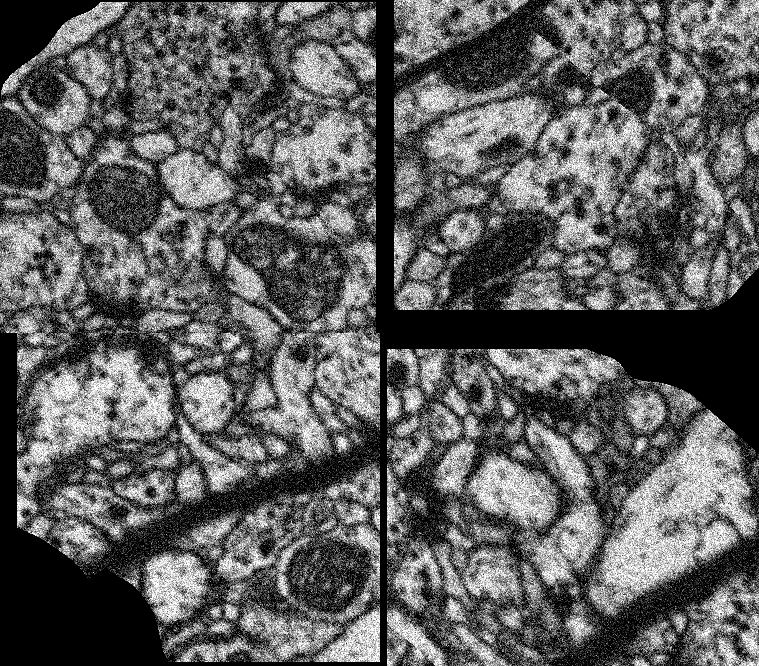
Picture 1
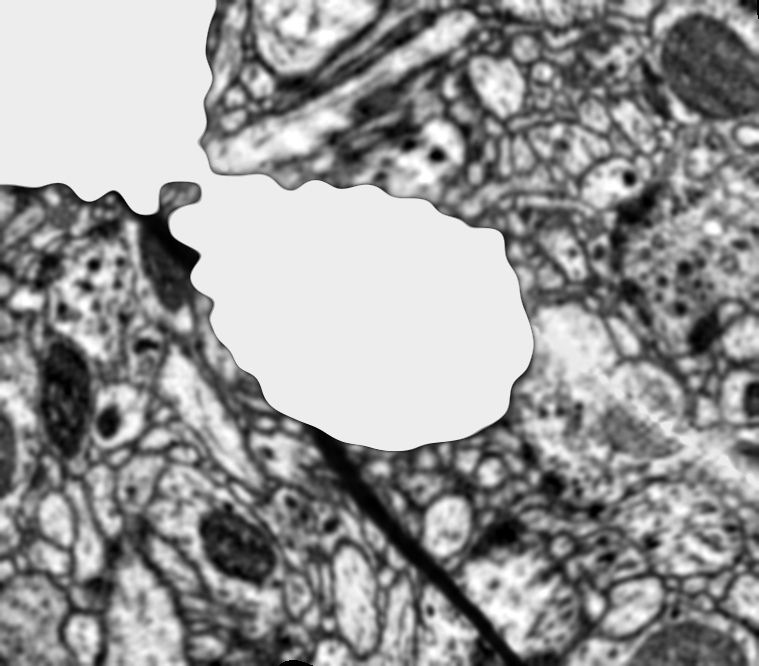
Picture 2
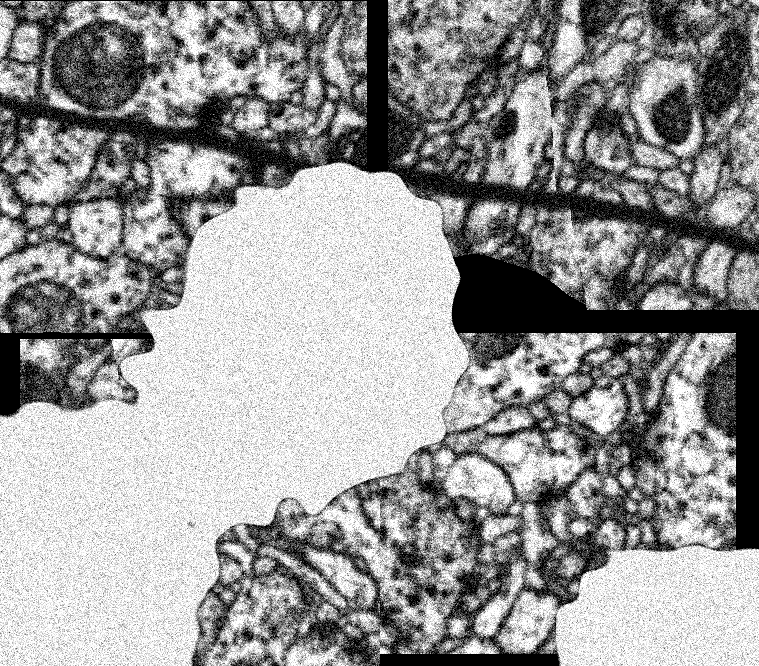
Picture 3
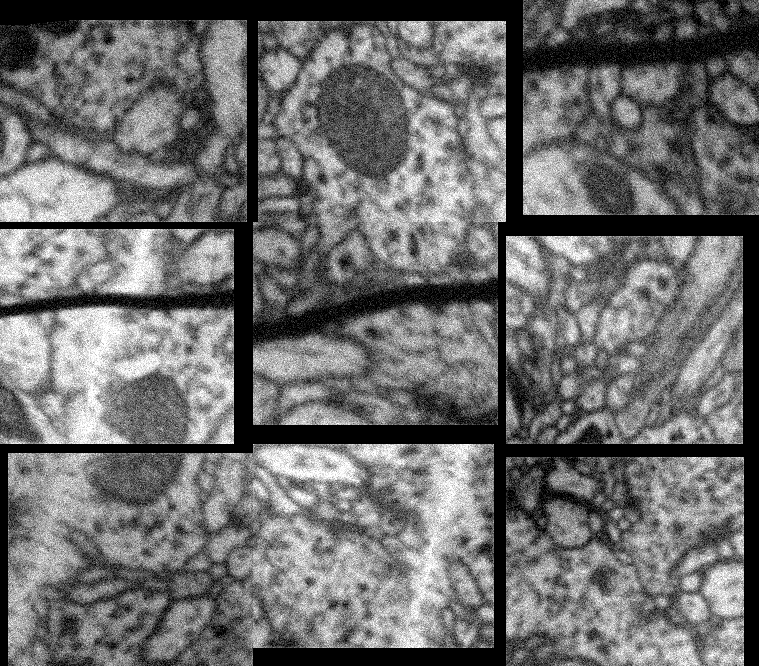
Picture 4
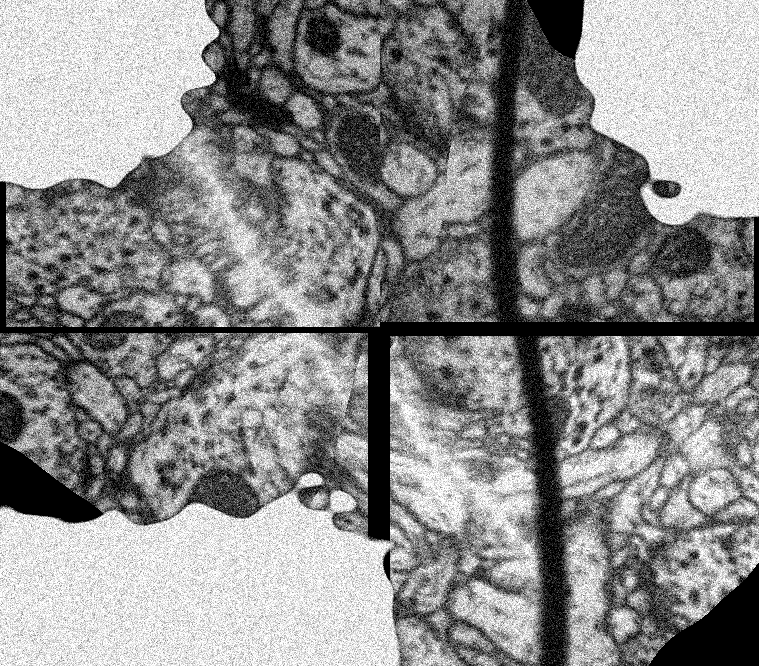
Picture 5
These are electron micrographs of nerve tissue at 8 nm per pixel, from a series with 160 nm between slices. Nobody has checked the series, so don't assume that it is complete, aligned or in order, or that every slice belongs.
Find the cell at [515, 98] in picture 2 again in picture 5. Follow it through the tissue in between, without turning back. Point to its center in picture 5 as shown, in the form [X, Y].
[92, 389]

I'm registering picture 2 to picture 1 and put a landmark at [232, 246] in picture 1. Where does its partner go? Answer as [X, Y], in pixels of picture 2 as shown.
[545, 377]

